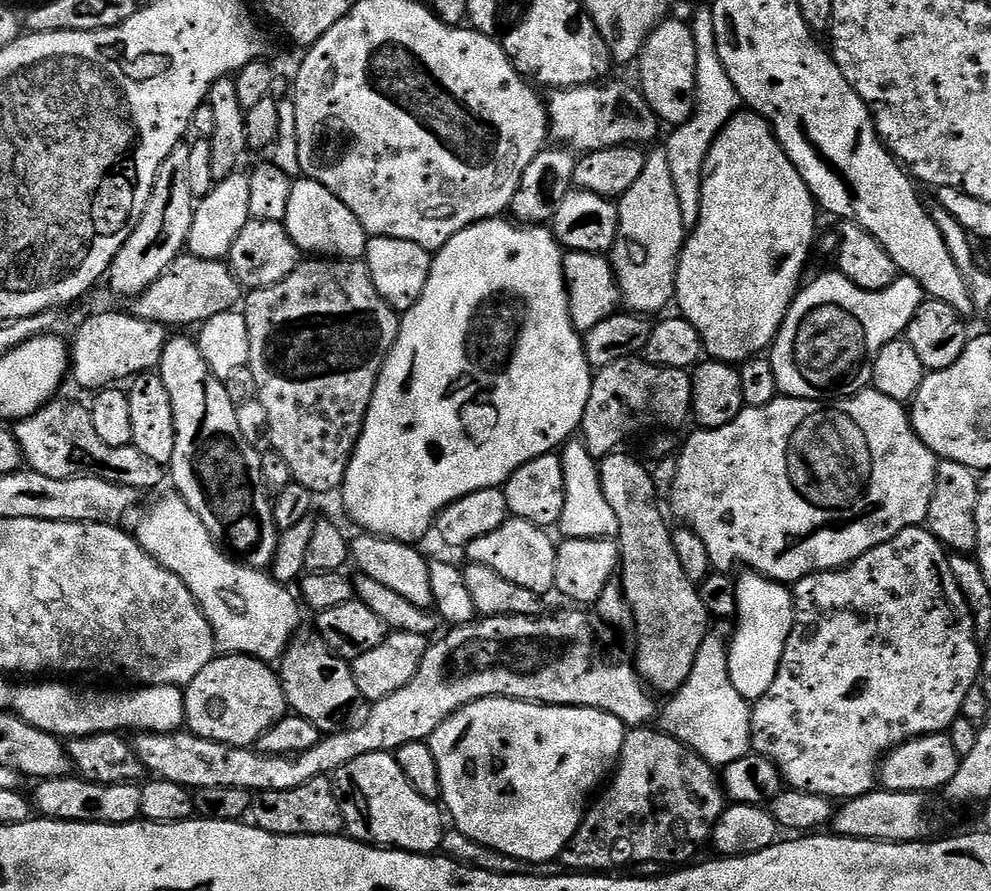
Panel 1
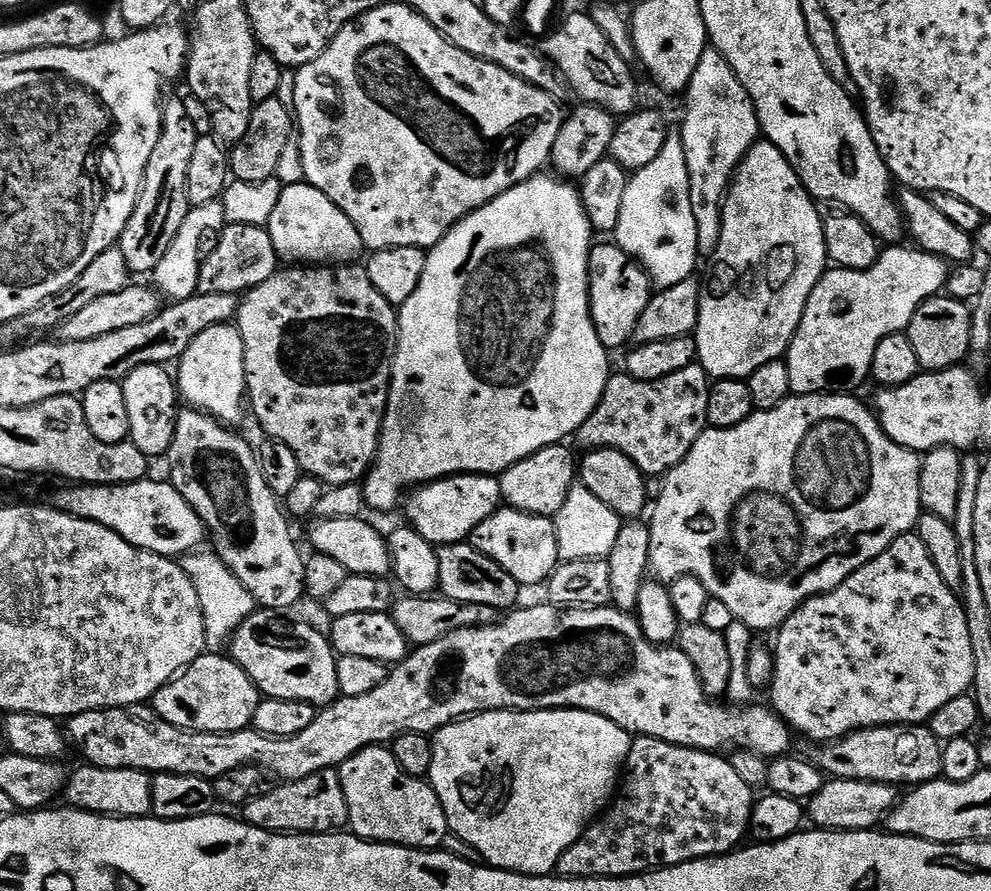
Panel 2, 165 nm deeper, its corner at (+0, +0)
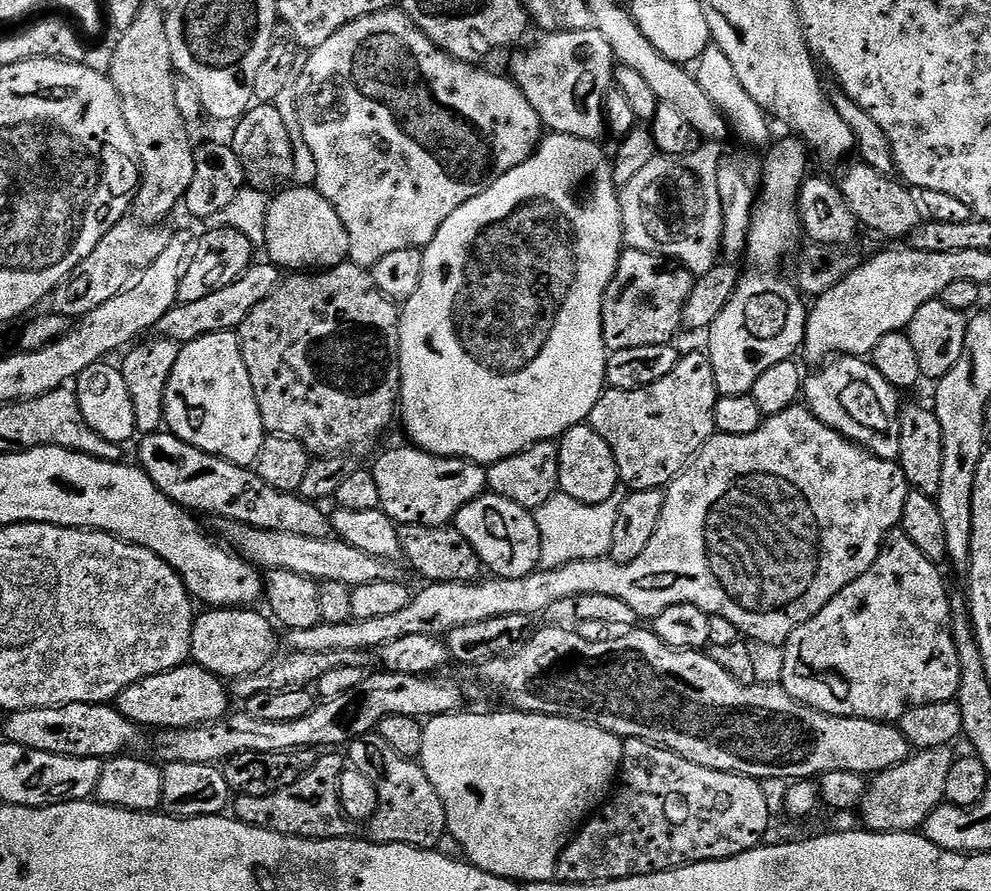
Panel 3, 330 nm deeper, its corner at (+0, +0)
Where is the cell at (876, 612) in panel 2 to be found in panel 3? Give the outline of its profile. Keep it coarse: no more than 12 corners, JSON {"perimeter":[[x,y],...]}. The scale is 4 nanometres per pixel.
{"perimeter":[[903,534],[790,634],[780,684],[899,722],[960,685],[950,588]]}

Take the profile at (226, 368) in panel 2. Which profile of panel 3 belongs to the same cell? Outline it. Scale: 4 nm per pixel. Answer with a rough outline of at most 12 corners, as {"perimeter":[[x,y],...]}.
{"perimeter":[[236,332],[181,347],[167,431],[255,465],[266,433]]}

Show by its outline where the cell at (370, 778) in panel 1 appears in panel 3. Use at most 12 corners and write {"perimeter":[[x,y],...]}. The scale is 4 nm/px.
{"perimeter":[[376,732],[347,745],[377,788],[377,844],[435,849],[448,819],[419,763]]}

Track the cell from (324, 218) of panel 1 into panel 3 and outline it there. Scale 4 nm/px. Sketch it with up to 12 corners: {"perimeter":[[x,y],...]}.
{"perimeter":[[312,186],[268,206],[267,259],[281,270],[348,260],[342,218]]}

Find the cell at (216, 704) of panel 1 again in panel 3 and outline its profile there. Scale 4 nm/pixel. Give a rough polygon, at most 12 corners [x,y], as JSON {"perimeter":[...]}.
{"perimeter":[[195,662],[126,686],[116,709],[141,729],[229,715],[225,681]]}

